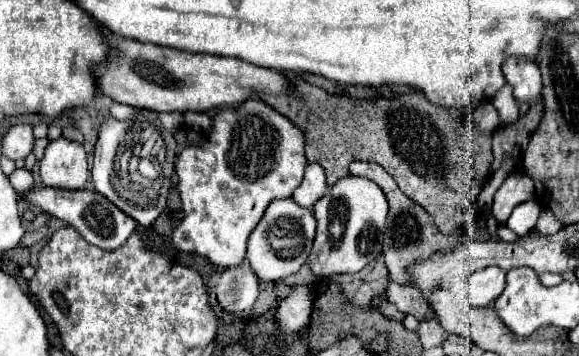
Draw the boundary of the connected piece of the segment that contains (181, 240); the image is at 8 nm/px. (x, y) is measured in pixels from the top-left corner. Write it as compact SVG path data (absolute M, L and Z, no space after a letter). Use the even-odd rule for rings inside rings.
M250 99L238 111L218 111L208 143L184 149L176 161L184 219L174 229L172 245L178 251L204 255L218 267L240 265L248 235L266 207L274 199L292 195L302 183L304 167L304 135L264 101ZM234 179L240 179L242 187L232 183Z

